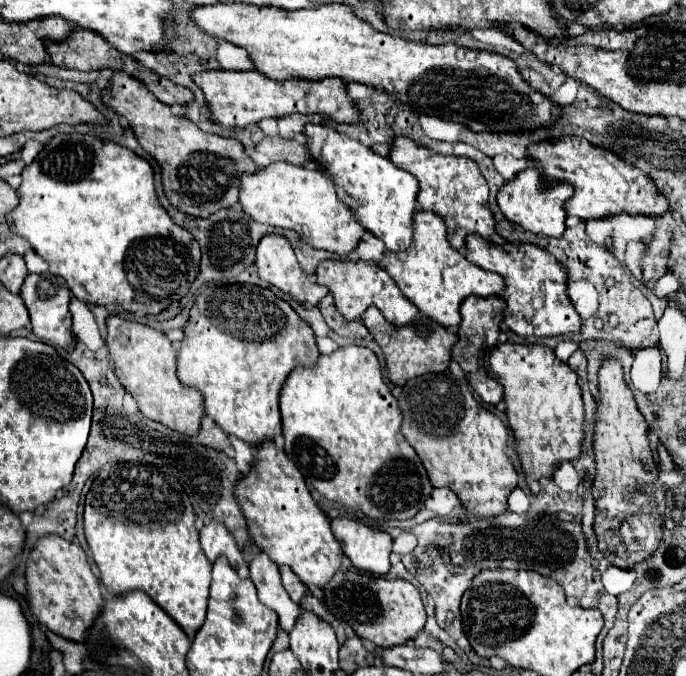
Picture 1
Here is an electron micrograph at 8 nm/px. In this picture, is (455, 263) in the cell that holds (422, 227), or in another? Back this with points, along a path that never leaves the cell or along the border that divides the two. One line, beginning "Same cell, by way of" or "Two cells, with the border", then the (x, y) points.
Same cell, by way of (441, 247)

